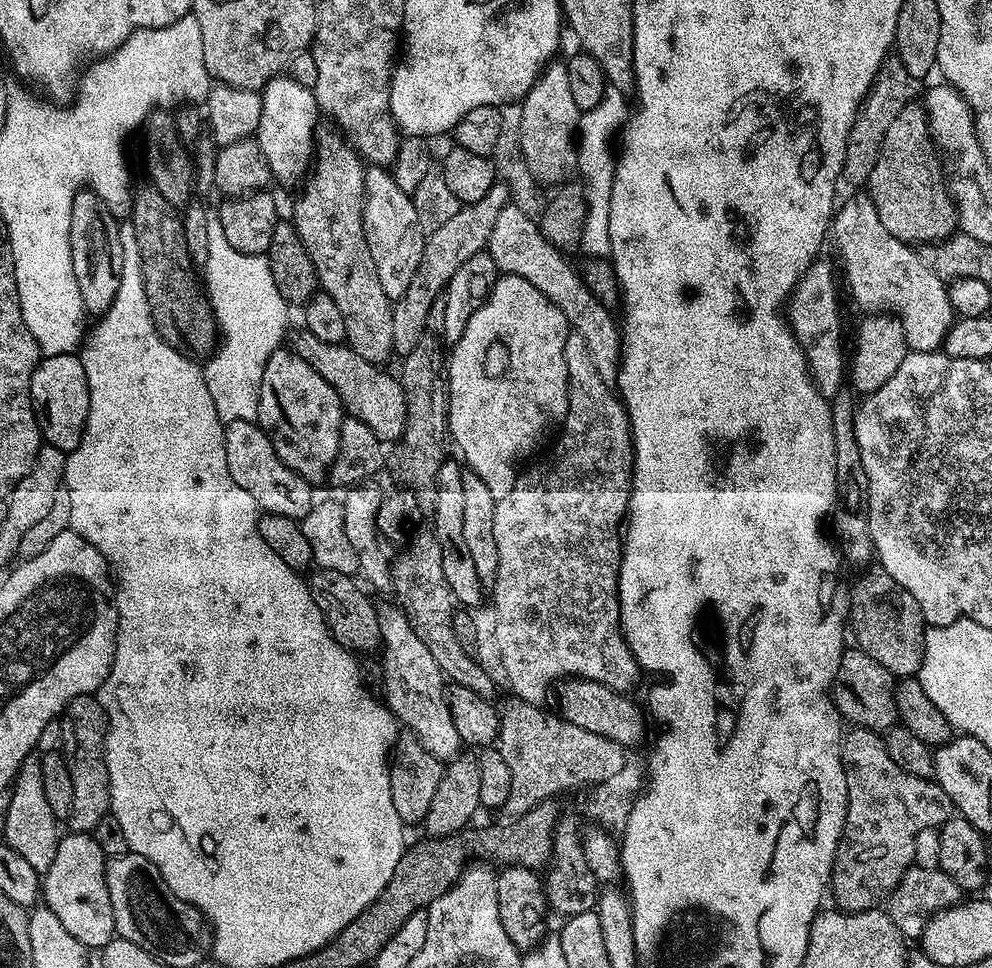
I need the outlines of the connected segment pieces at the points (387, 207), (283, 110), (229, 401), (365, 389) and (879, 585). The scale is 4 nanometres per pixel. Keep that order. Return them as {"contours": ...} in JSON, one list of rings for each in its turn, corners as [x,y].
{"contours":[[[[368,166],[364,170],[364,233],[370,246],[370,258],[378,270],[378,282],[386,290],[386,298],[395,302],[406,294],[418,262],[422,262],[422,250],[426,229],[418,218],[411,195],[395,182],[391,171],[384,166]]],[[[281,74],[275,76],[275,78],[262,89],[260,92],[260,102],[262,112],[258,118],[258,126],[256,127],[254,138],[258,142],[262,154],[266,154],[266,162],[272,171],[272,180],[276,182],[281,180],[284,184],[292,184],[295,180],[296,183],[303,181],[314,159],[314,139],[318,131],[318,123],[316,124],[318,109],[316,107],[315,91],[300,85],[298,81],[292,79],[291,75]]],[[[219,207],[208,208],[206,231],[210,250],[202,266],[202,288],[216,317],[219,343],[203,361],[206,390],[214,398],[214,410],[218,410],[224,424],[239,420],[255,421],[260,415],[260,383],[262,370],[270,358],[281,347],[284,331],[288,328],[290,305],[282,298],[274,282],[267,255],[242,254],[226,242],[222,231]]],[[[300,330],[292,344],[290,340],[290,348],[334,386],[347,415],[364,422],[381,442],[399,440],[406,430],[406,394],[393,373],[391,376],[390,373],[383,372],[383,367],[366,362],[366,358],[348,347],[347,343],[324,342],[307,330]]],[[[869,566],[857,576],[860,577],[854,582],[851,581],[850,584],[847,619],[851,635],[856,635],[855,647],[870,654],[870,658],[874,658],[874,662],[878,662],[878,666],[882,666],[892,677],[915,677],[919,673],[924,657],[926,625],[918,601],[914,599],[914,594],[910,594],[910,590],[902,590],[902,586],[898,586],[898,582],[894,582],[894,578],[890,578],[890,574],[886,574],[886,570],[879,566]]]]}

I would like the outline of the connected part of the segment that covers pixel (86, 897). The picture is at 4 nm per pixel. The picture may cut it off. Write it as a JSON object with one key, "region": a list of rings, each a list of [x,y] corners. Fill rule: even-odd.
{"region":[[[68,832],[60,836],[57,854],[42,876],[42,900],[62,926],[88,950],[102,950],[116,936],[110,890],[106,886],[106,857],[95,835]]]}

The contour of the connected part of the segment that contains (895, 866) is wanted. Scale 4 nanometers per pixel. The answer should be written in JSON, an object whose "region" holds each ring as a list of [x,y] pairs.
{"region":[[[849,727],[842,736],[840,757],[846,774],[848,805],[836,857],[832,859],[830,896],[836,899],[835,907],[841,912],[866,912],[883,905],[905,872],[913,867],[914,842],[918,834],[927,828],[939,829],[940,825],[952,819],[954,809],[946,790],[942,790],[935,779],[906,774],[906,770],[902,770],[902,766],[890,758],[884,749],[881,733],[868,728]]]}

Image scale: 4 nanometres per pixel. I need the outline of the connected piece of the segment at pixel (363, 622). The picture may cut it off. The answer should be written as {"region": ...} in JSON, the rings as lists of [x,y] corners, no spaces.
{"region":[[[320,568],[312,574],[308,580],[308,589],[318,610],[322,610],[332,637],[353,654],[375,653],[381,647],[380,613],[377,605],[374,606],[368,601],[369,593],[363,587],[360,589],[353,577],[338,574],[338,570]]]}

